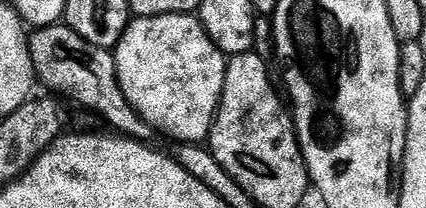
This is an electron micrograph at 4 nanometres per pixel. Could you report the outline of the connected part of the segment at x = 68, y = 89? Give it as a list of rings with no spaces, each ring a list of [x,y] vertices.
[[[63,23],[53,24],[51,28],[35,29],[28,36],[28,49],[32,55],[32,64],[35,66],[37,77],[42,81],[42,84],[48,88],[53,88],[56,92],[61,92],[61,94],[56,93],[61,97],[73,96],[82,107],[97,112],[112,127],[109,129],[115,130],[119,135],[130,140],[151,141],[150,138],[154,136],[154,130],[136,113],[136,108],[130,106],[130,102],[122,94],[120,83],[116,77],[116,65],[113,57],[110,55],[109,49],[107,52],[106,49],[100,47],[104,46],[83,40],[77,32],[72,31]]]

